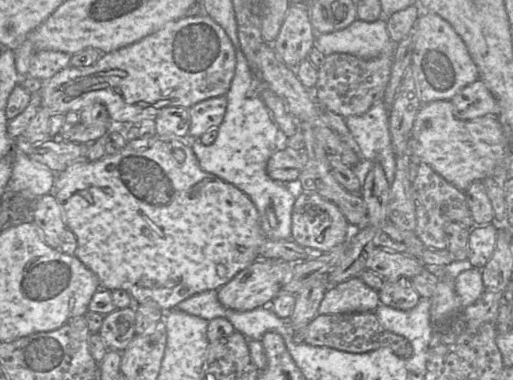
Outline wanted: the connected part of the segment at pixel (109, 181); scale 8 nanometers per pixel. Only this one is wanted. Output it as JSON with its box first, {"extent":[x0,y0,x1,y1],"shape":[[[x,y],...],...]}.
{"extent":[53,136,264,312],"shape":[[[155,136],[137,149],[127,145],[113,155],[105,154],[100,160],[91,162],[86,159],[75,161],[65,170],[56,174],[53,194],[58,201],[65,225],[77,238],[75,256],[90,269],[99,279],[100,288],[113,291],[126,290],[133,298],[134,304],[155,302],[164,312],[175,309],[176,306],[189,297],[207,291],[218,290],[227,284],[234,276],[260,259],[260,247],[264,235],[260,216],[251,199],[240,189],[221,178],[203,171],[194,154],[189,140],[190,137]]]}

